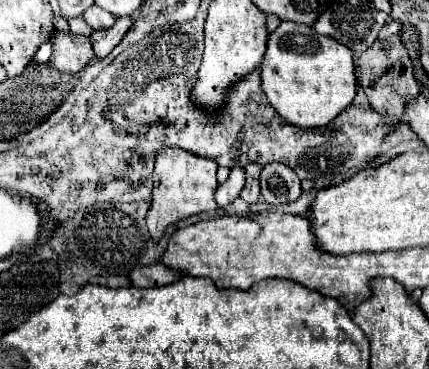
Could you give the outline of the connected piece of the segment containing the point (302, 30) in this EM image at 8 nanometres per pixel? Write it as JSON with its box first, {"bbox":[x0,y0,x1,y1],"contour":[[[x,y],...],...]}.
{"bbox":[260,22,356,128],"contour":[[[282,22],[268,36],[268,50],[260,70],[266,100],[284,120],[302,128],[326,126],[336,114],[348,108],[356,96],[352,50],[330,36],[318,34],[312,26]]]}

